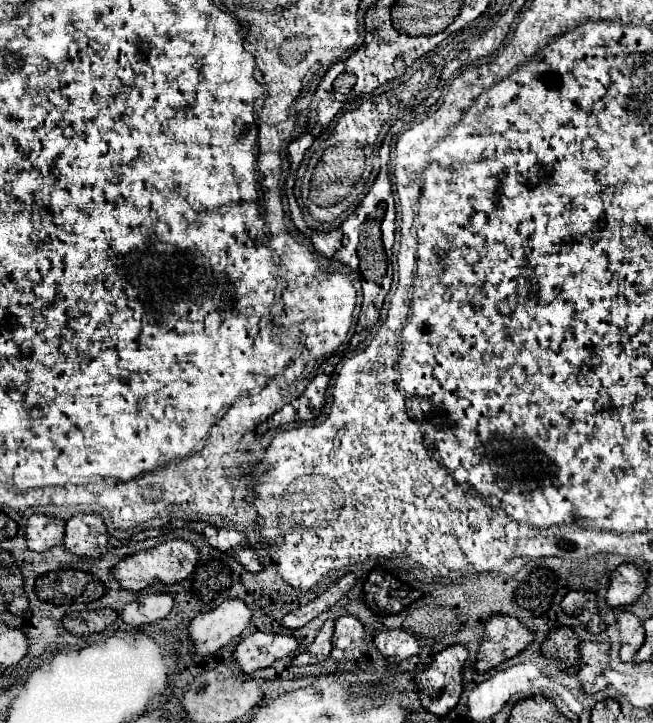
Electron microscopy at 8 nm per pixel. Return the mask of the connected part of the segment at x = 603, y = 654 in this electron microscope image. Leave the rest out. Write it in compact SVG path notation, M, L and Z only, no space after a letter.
M581 642L579 646L581 666L577 672L579 688L583 694L595 694L607 686L607 680L603 672L607 670L609 662L609 644L599 642Z

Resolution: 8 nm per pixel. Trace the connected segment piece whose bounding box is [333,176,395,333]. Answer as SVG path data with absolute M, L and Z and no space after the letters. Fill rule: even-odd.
M377 176L375 184L371 186L371 190L363 198L363 202L355 208L353 216L339 229L345 232L345 238L341 240L341 246L337 246L333 258L361 274L364 301L361 304L359 318L361 319L361 326L363 326L363 322L366 322L366 327L361 332L366 331L368 333L377 322L380 309L393 280L391 258L395 242L395 202L393 202L393 194L391 194L389 176L387 178Z

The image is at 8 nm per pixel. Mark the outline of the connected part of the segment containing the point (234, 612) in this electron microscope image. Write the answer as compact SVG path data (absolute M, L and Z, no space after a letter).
M225 600L213 612L195 616L189 626L189 638L195 656L203 658L217 652L227 642L239 638L239 634L249 626L251 610L243 600Z

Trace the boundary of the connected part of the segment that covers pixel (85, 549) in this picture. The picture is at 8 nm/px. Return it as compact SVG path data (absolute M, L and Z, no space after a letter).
M77 514L65 526L63 548L75 556L99 558L109 550L107 542L107 528L97 514Z

